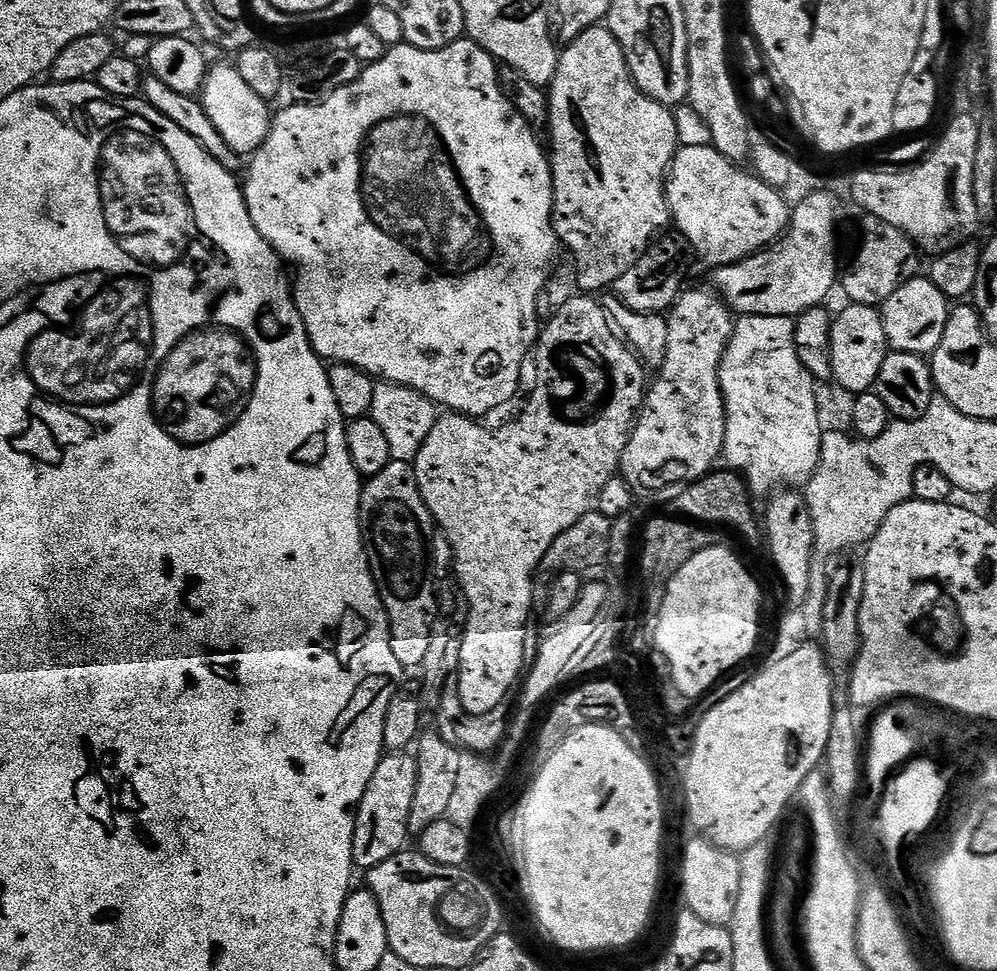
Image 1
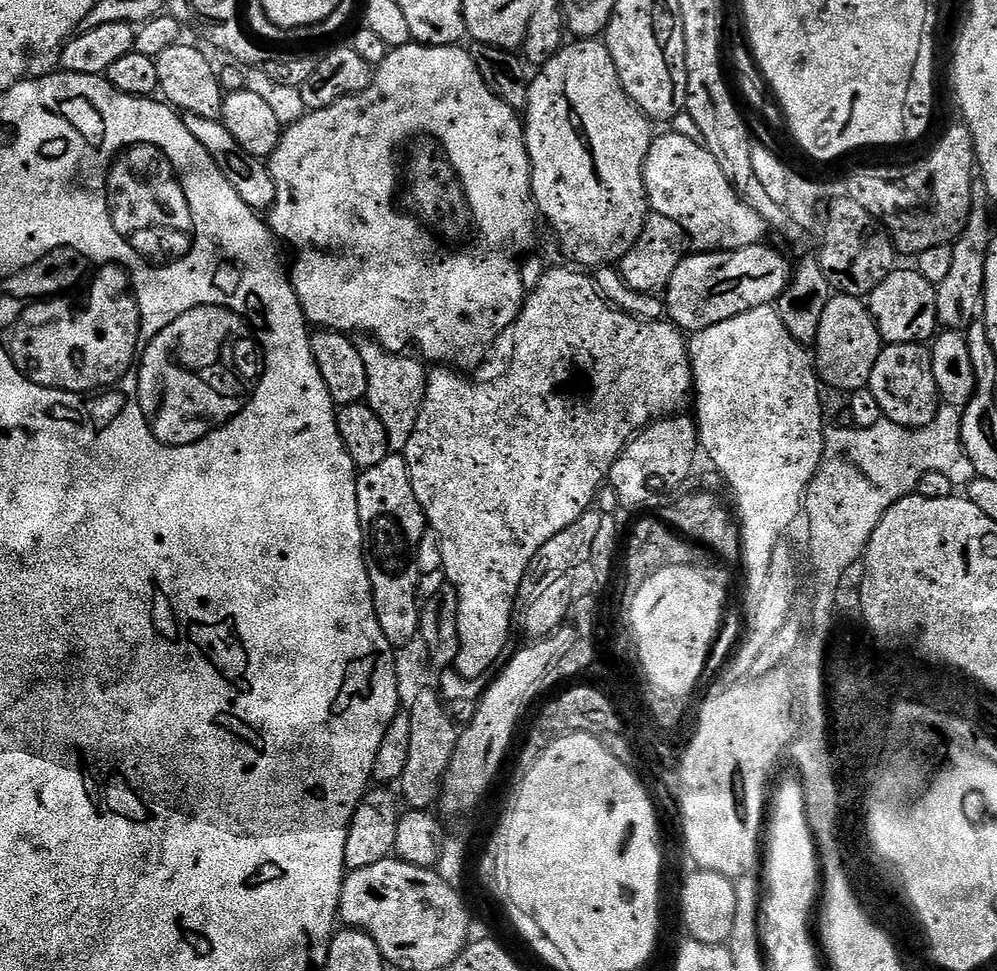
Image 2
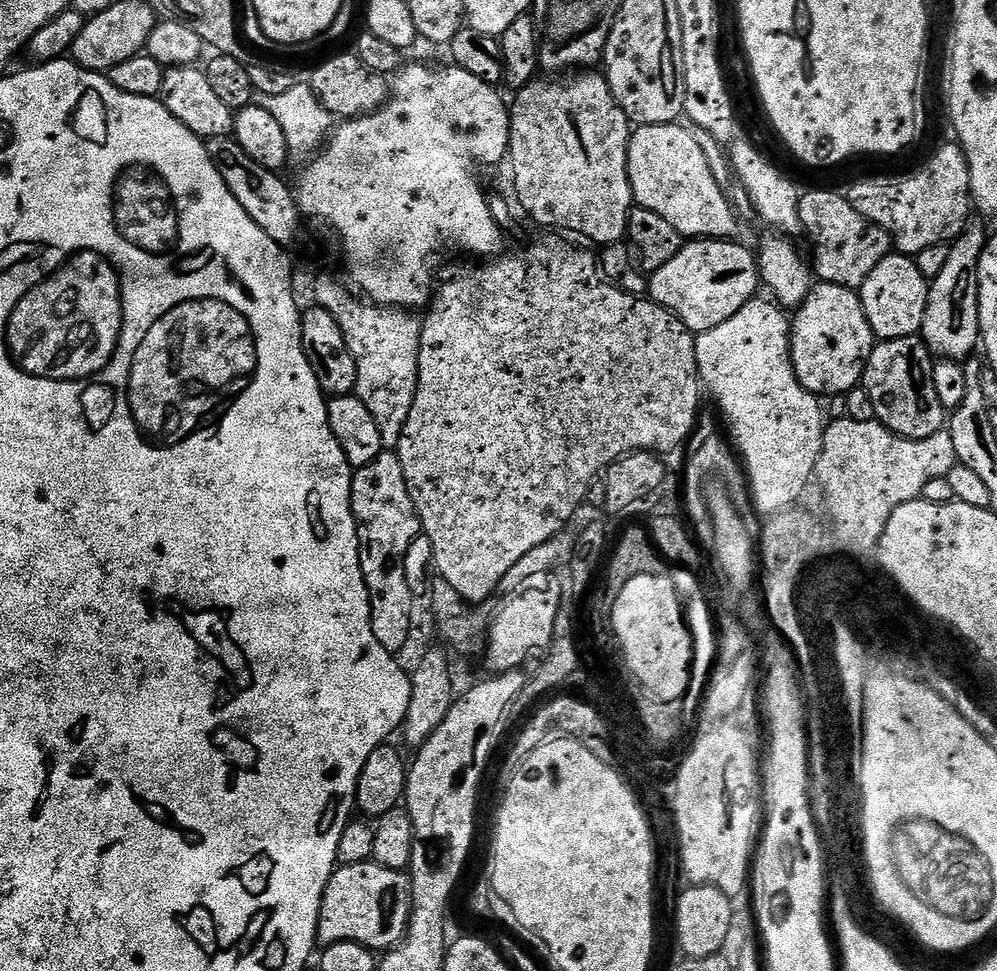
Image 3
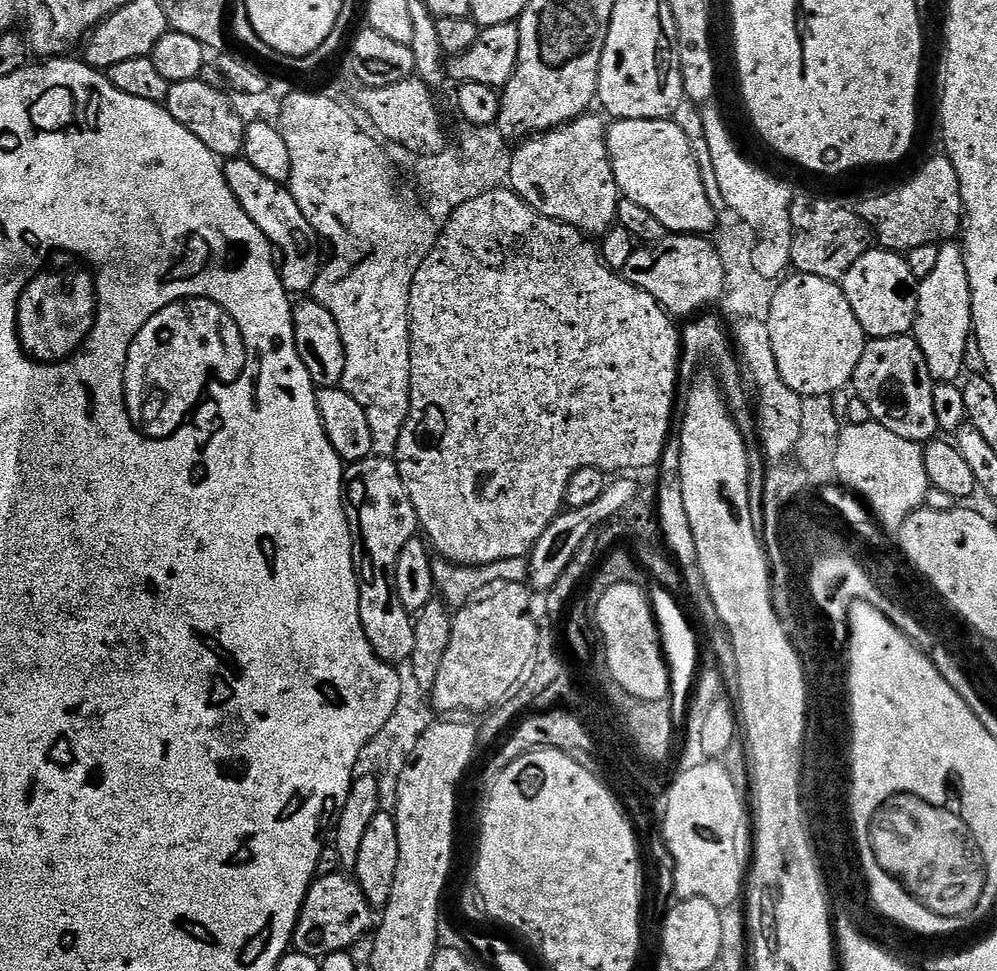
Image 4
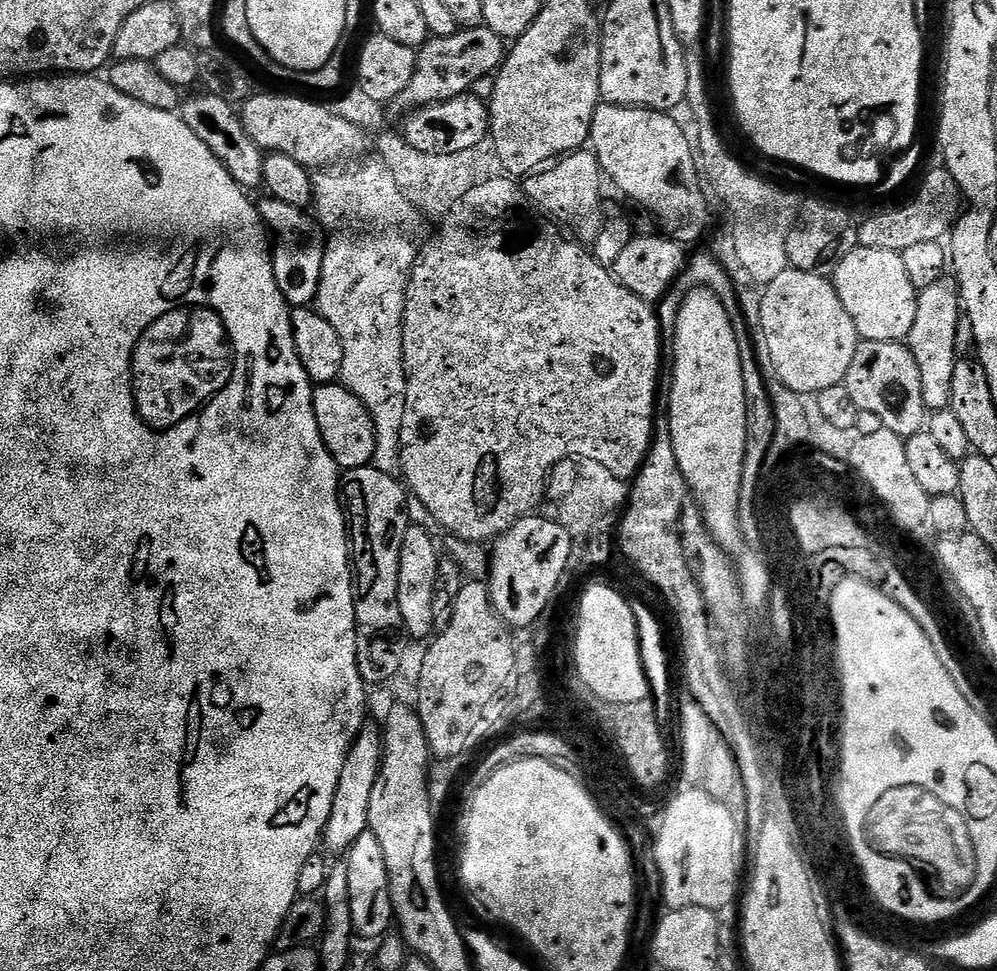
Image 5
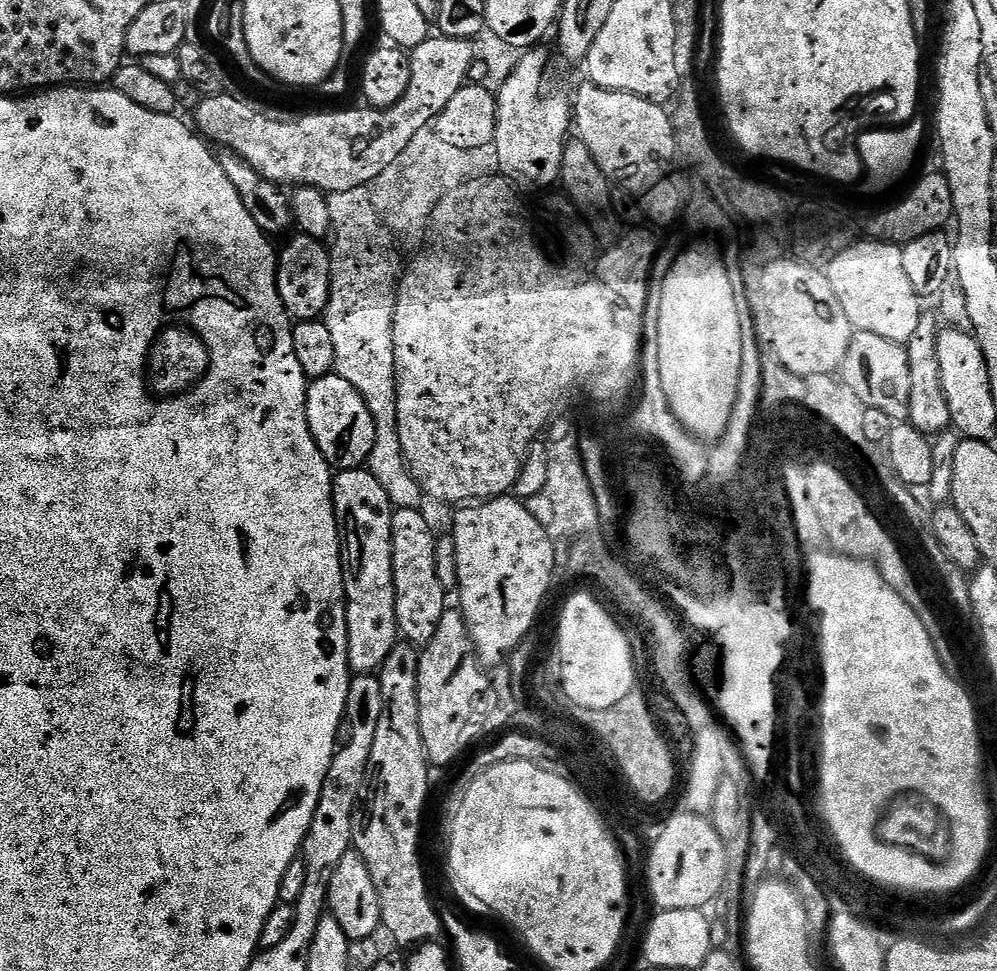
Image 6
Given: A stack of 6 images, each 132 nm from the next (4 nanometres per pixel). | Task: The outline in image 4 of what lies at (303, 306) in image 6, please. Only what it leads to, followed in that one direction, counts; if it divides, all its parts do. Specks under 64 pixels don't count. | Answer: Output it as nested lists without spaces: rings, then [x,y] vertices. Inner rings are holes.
[[[243,158],[225,159],[222,164],[222,175],[226,178],[226,182],[230,186],[234,198],[242,206],[242,210],[246,210],[246,214],[254,222],[254,226],[258,226],[258,230],[262,230],[262,234],[268,236],[273,249],[278,253],[280,281],[284,289],[290,294],[296,294],[296,292],[304,292],[300,294],[311,293],[314,282],[320,277],[322,241],[320,235],[314,230],[314,226],[310,226],[310,222],[306,222],[306,214],[302,214],[302,210],[298,210],[298,202],[294,202],[294,198],[288,193],[287,187],[266,178],[266,174],[254,170],[254,166],[250,166],[250,162]]]

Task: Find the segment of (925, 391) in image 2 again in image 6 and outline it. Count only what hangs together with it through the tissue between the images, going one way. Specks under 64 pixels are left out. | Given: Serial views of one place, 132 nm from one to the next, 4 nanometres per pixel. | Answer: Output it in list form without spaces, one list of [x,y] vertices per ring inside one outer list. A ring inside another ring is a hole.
[[[856,332],[846,350],[846,358],[842,365],[843,372],[842,384],[854,392],[865,408],[883,410],[885,414],[890,414],[894,422],[907,421],[910,410],[910,362],[905,345],[895,344],[886,338],[878,338],[878,334]]]

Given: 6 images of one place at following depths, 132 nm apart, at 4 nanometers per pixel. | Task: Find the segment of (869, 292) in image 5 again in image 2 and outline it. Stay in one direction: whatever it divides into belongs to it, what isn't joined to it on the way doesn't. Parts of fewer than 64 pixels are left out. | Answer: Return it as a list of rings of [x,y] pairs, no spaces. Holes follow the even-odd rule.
[[[915,270],[889,272],[888,277],[867,297],[866,307],[885,345],[928,342],[937,335],[936,285],[926,282],[926,278]]]

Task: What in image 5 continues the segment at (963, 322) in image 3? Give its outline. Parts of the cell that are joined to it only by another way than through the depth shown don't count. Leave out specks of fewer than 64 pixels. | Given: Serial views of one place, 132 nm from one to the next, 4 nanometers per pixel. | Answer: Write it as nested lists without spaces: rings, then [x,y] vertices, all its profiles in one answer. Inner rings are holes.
[[[945,278],[926,286],[916,302],[914,326],[907,338],[907,346],[918,362],[918,375],[922,378],[922,394],[930,410],[949,407],[952,403],[952,379],[958,359],[956,331],[962,324],[962,301],[960,286],[955,279]]]

